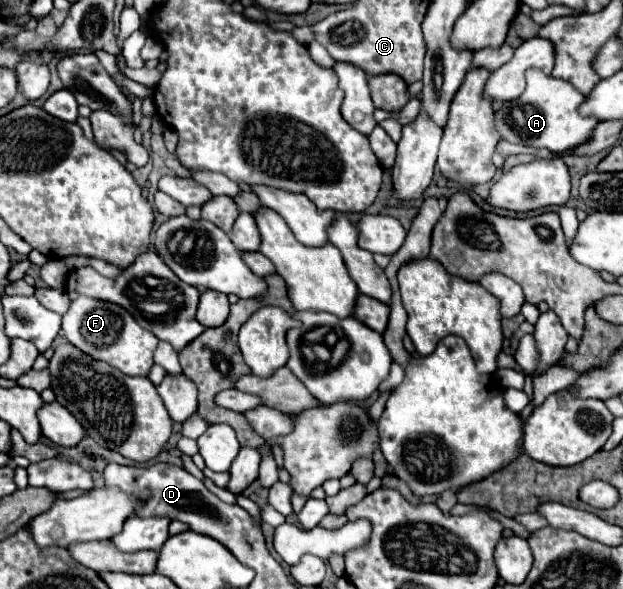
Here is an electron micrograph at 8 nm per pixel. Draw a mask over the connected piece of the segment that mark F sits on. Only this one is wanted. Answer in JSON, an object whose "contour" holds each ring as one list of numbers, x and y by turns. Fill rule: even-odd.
{"contour":[[78,296,70,302,70,308,62,314,62,332,70,344,94,356,94,360,106,360,114,368,126,372,128,376,148,376,154,364,152,352,158,346,158,338,146,332,134,316,118,304,104,302,90,296]]}

